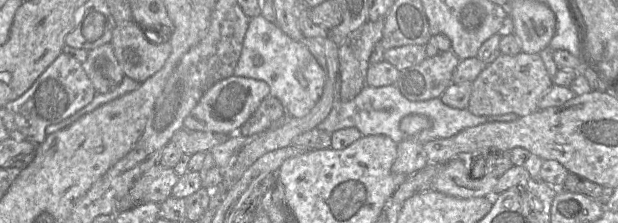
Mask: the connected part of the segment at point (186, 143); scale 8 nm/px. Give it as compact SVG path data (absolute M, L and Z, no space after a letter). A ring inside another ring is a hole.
M181 128L173 134L171 142L173 142L183 154L193 155L197 152L209 151L214 146L226 142L230 136L231 135L218 132Z

